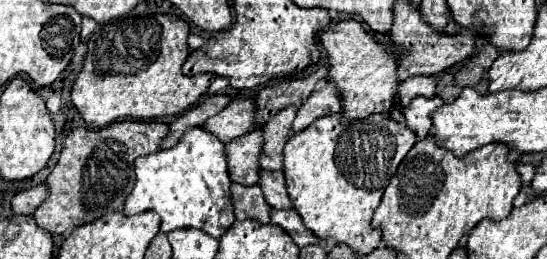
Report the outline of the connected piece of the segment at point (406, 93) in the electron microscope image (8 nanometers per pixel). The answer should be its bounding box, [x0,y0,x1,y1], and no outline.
[400,75,436,105]

